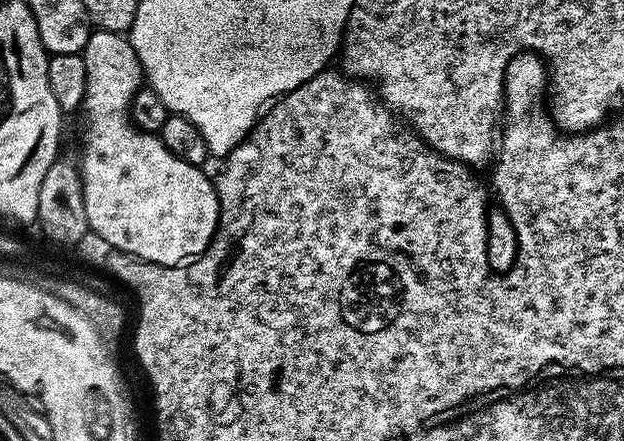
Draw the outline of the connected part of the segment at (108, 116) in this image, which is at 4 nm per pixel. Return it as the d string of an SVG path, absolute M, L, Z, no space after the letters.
M93 30L88 35L88 41L82 53L86 62L86 94L84 95L84 103L82 105L82 113L84 112L84 153L78 156L80 165L80 177L82 178L82 190L84 191L84 201L86 202L86 218L88 219L89 229L98 234L102 234L102 238L106 238L106 242L110 242L110 246L118 246L118 250L134 254L138 258L142 258L151 264L161 264L167 268L175 268L185 262L191 261L193 258L201 256L208 249L212 236L216 233L216 223L220 221L220 203L216 197L216 189L211 179L207 180L203 176L201 169L190 162L182 162L182 158L178 158L174 154L170 154L170 150L166 150L166 146L160 140L159 135L154 132L143 132L138 125L132 123L132 117L128 115L134 94L138 94L138 90L145 87L146 77L144 75L144 67L138 58L138 54L134 50L131 39L127 35L119 32L101 32Z

